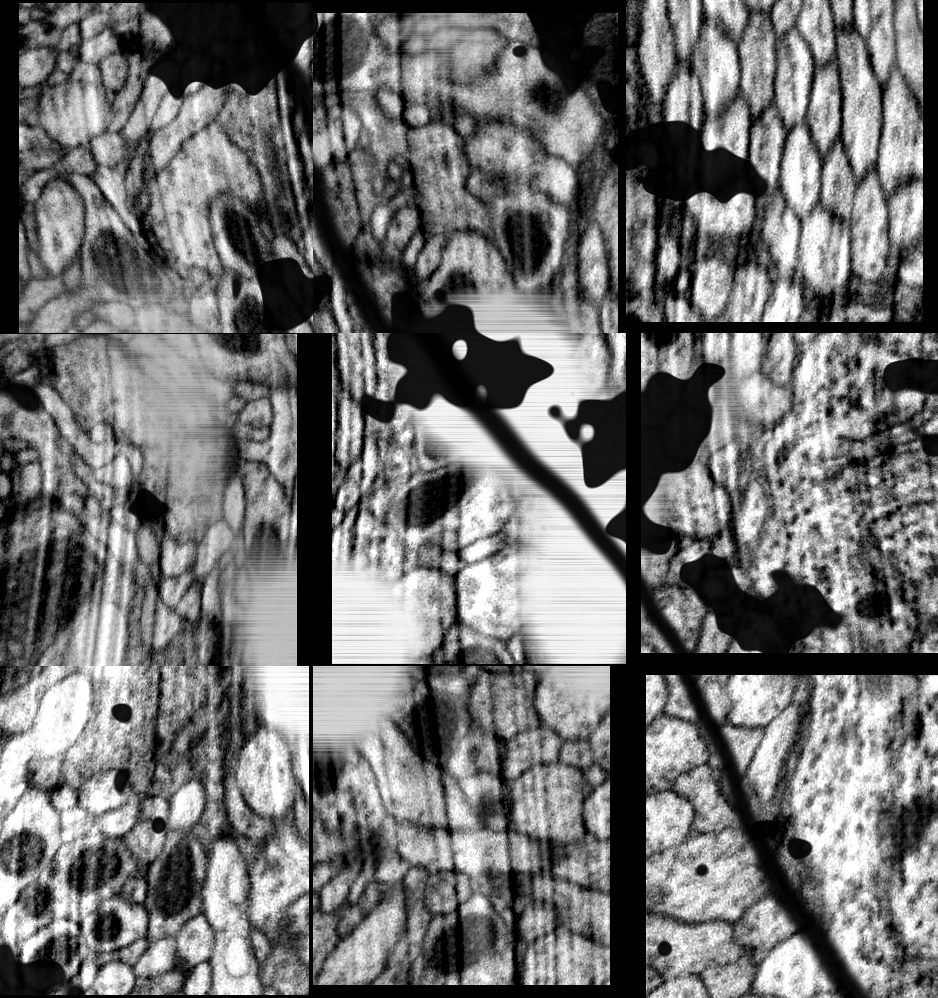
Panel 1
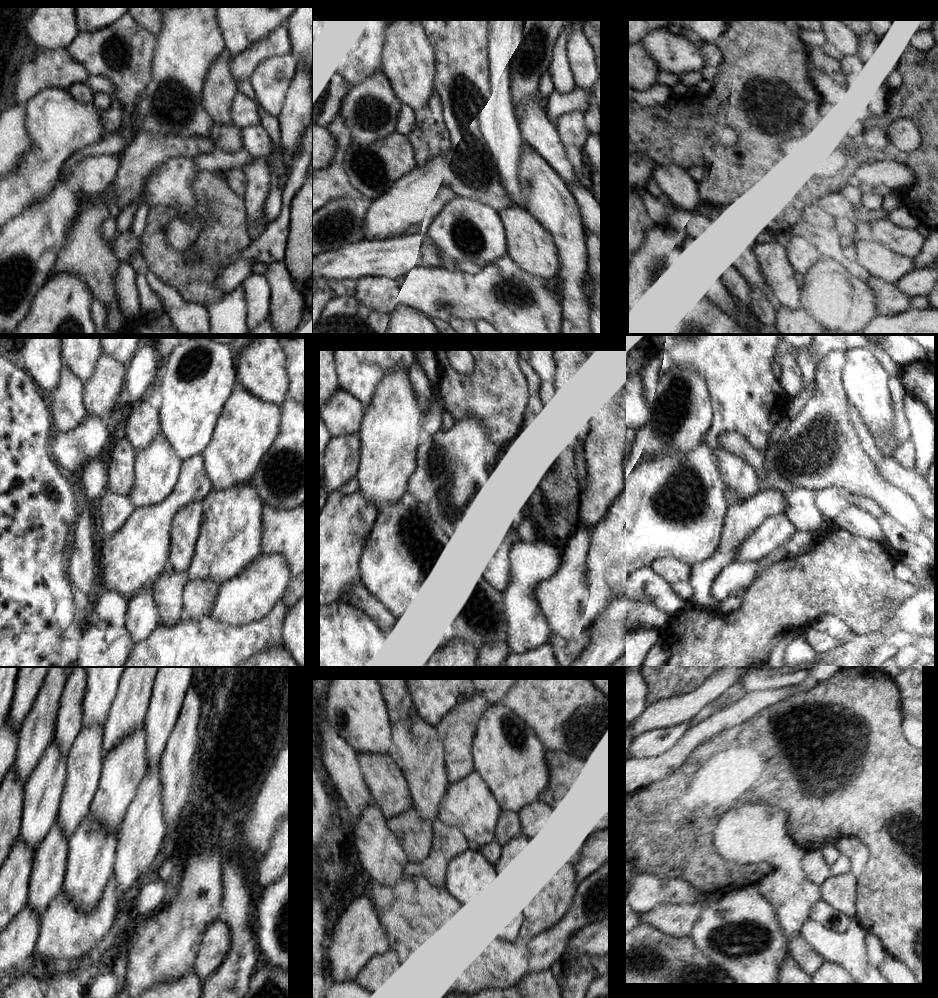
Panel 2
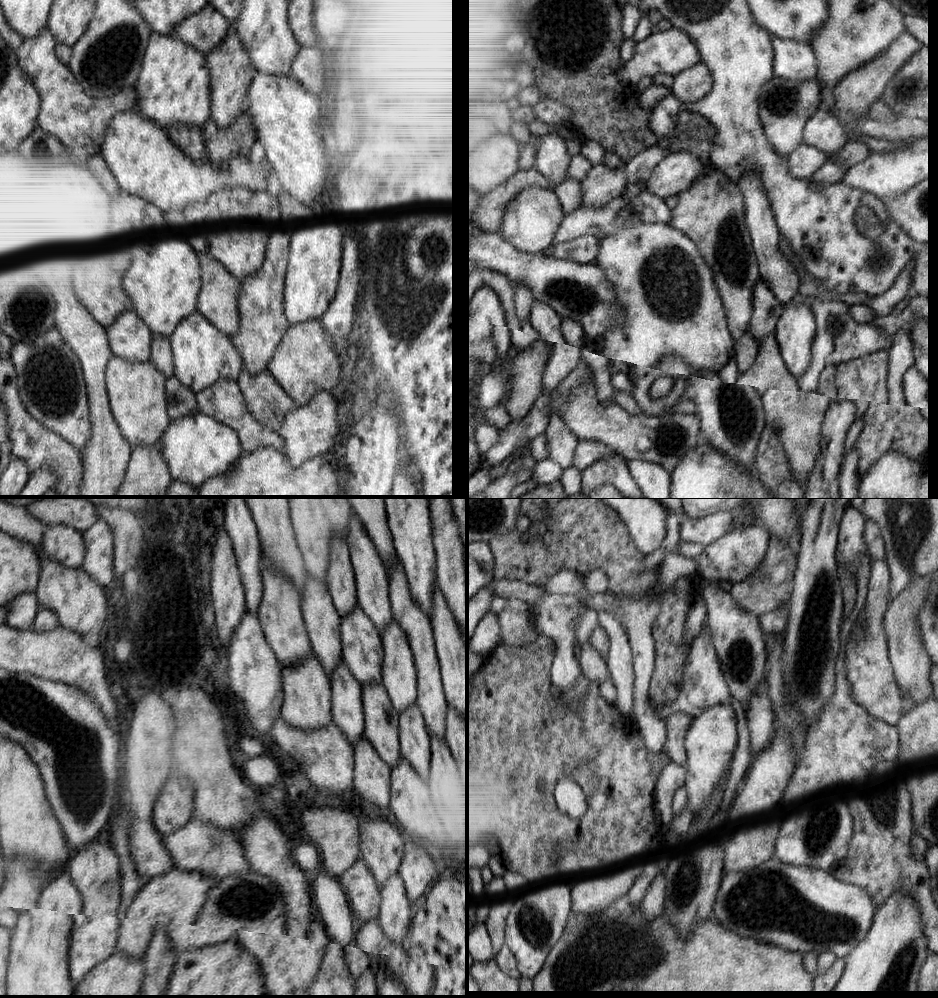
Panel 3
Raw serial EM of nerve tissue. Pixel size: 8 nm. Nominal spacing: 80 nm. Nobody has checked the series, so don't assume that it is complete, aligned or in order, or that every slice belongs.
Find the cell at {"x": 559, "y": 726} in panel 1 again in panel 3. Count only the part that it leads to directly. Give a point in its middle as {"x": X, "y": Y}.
{"x": 168, "y": 272}

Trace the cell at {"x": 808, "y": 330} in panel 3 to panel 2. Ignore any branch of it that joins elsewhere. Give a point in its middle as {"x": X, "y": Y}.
{"x": 255, "y": 291}

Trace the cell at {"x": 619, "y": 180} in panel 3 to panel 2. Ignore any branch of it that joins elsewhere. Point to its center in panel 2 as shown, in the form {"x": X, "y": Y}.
{"x": 778, "y": 274}

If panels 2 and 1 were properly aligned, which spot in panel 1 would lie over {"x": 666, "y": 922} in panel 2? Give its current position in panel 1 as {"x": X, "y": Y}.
{"x": 83, "y": 826}

